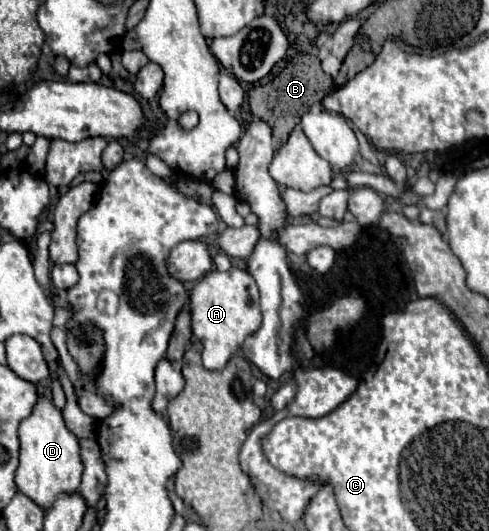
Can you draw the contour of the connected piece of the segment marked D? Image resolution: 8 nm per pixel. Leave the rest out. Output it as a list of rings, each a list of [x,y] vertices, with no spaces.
[[[39,394],[33,412],[19,424],[19,440],[21,456],[17,468],[17,486],[23,494],[33,498],[39,506],[49,508],[59,496],[77,492],[83,472],[79,438],[67,428],[61,410],[45,394]]]

